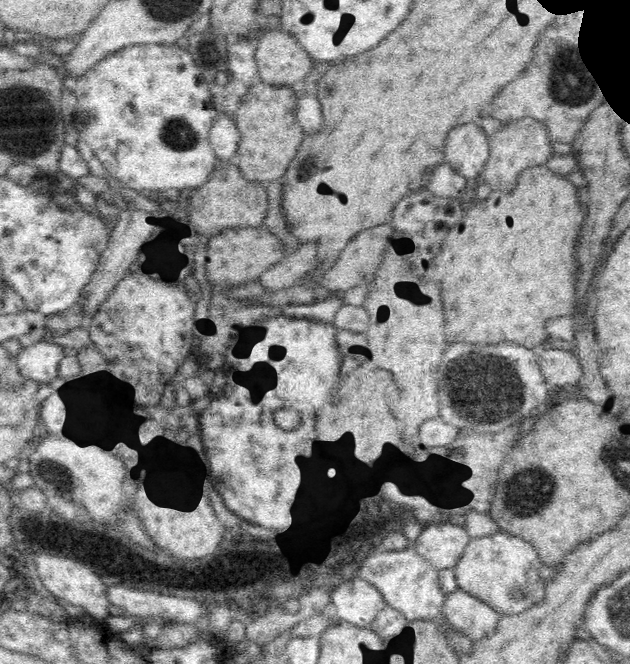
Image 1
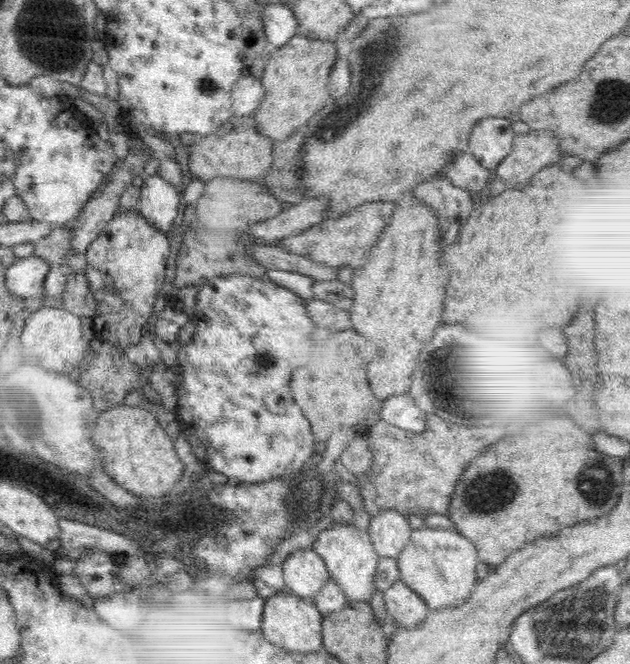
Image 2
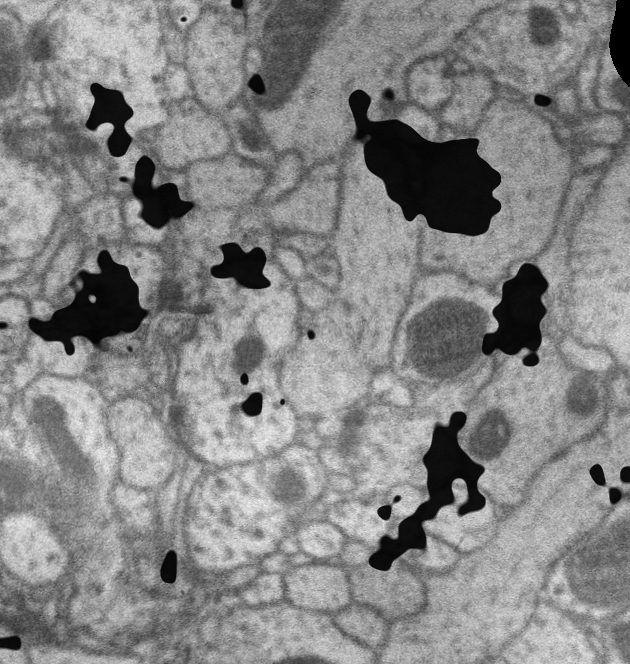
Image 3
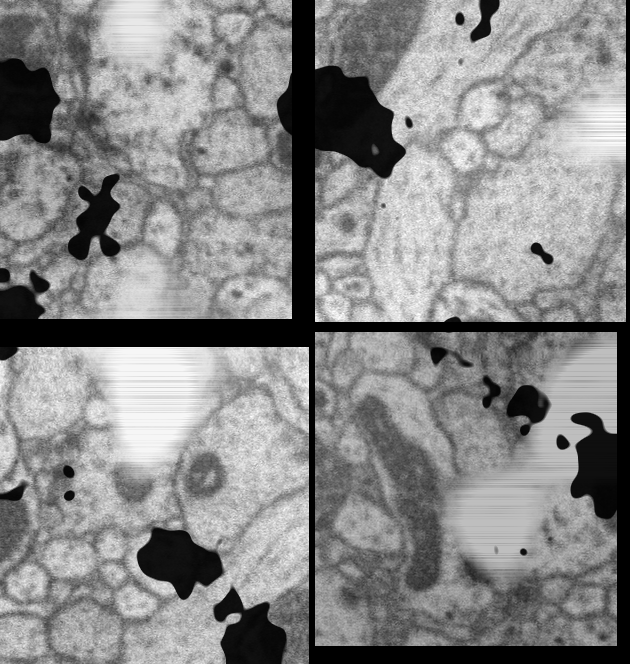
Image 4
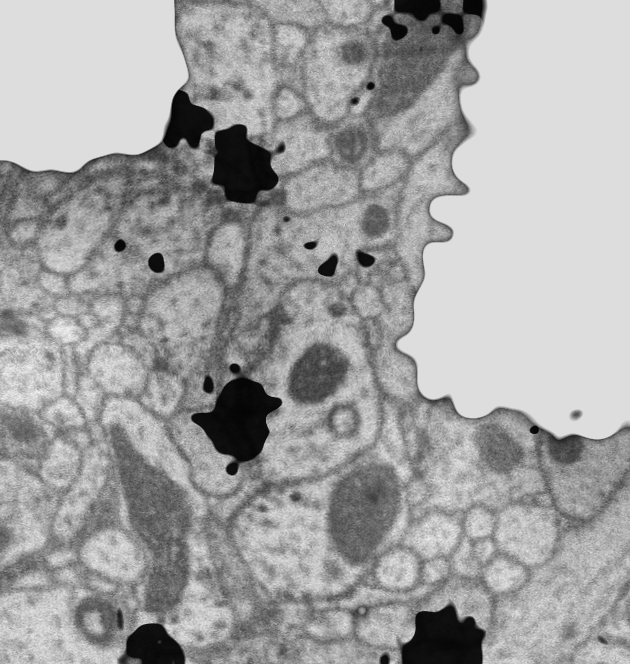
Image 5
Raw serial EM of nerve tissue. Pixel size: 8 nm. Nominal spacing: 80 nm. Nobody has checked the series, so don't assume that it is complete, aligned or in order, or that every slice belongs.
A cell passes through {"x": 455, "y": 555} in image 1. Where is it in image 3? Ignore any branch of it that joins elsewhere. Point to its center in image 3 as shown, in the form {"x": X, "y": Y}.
{"x": 406, "y": 501}

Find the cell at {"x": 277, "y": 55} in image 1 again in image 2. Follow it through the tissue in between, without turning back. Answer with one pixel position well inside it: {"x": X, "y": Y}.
{"x": 322, "y": 15}

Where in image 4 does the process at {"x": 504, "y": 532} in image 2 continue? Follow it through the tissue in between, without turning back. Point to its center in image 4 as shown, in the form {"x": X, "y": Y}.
{"x": 216, "y": 503}

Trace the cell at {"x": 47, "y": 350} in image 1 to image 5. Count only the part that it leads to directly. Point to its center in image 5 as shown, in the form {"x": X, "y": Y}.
{"x": 65, "y": 330}

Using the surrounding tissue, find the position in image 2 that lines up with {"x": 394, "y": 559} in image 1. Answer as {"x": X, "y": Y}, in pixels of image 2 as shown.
{"x": 342, "y": 537}

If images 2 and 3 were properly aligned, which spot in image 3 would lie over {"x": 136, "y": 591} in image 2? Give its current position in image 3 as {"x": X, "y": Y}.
{"x": 143, "y": 606}

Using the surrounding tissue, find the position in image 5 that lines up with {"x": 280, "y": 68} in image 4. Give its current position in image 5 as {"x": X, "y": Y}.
{"x": 340, "y": 79}

